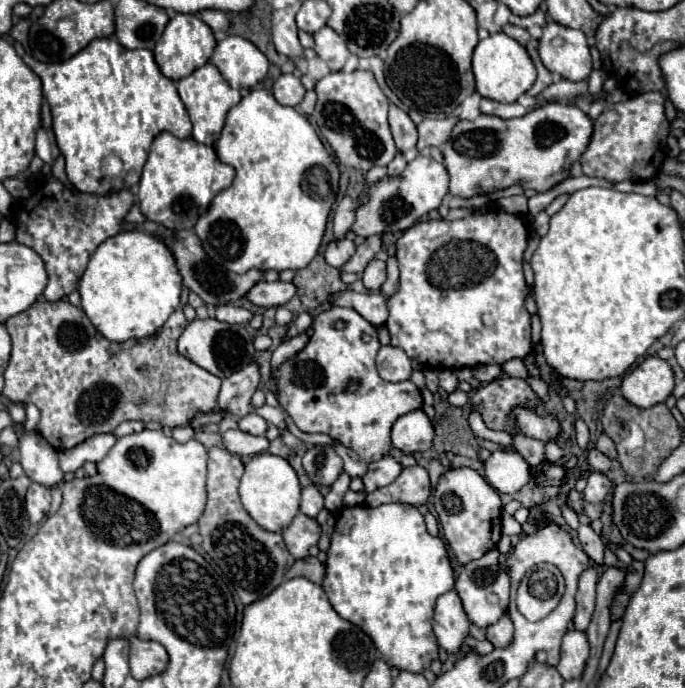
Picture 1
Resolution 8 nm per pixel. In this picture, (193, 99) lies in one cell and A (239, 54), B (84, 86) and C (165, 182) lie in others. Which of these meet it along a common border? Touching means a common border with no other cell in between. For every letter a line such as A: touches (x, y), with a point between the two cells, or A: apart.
A: touches (222, 76)
B: touches (184, 107)
C: touches (200, 142)

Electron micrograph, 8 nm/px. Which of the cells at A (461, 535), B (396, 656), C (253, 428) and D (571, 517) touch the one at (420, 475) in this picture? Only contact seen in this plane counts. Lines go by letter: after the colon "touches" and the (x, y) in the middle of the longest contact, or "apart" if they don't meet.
A: touches (430, 495)
B: touches (390, 502)
C: apart
D: apart

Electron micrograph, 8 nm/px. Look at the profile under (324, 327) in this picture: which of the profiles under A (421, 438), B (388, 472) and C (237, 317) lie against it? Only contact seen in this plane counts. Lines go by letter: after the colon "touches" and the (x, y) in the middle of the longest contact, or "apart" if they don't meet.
A: touches (397, 419)
B: touches (377, 460)
C: apart

